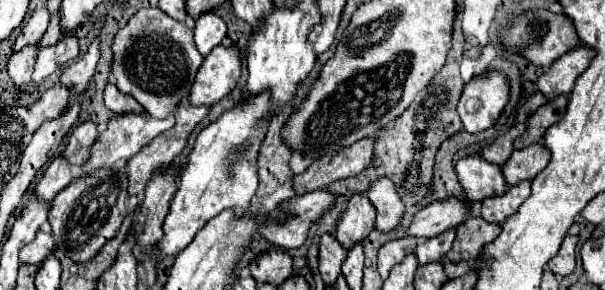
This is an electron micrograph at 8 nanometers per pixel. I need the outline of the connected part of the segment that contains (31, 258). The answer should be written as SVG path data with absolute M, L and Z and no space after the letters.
M38 230L36 238L20 250L18 258L24 264L40 264L52 250L54 250L52 234L44 234L42 230Z

